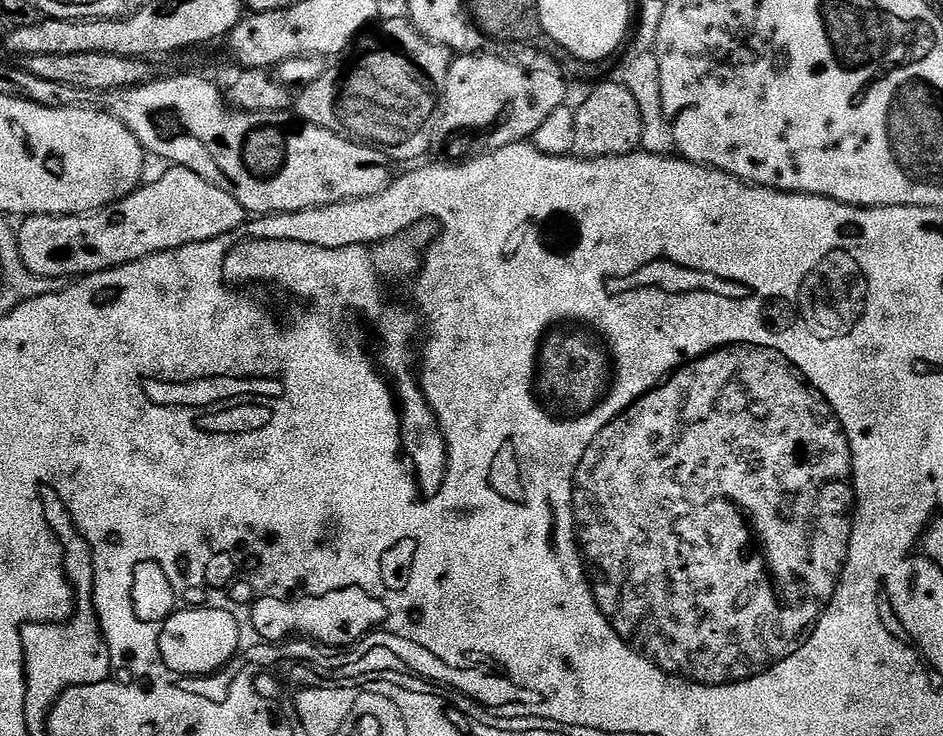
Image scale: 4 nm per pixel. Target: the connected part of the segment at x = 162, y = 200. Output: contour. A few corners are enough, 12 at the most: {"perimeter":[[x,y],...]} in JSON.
{"perimeter":[[172,166],[95,214],[27,217],[39,276],[79,278],[245,223]]}

